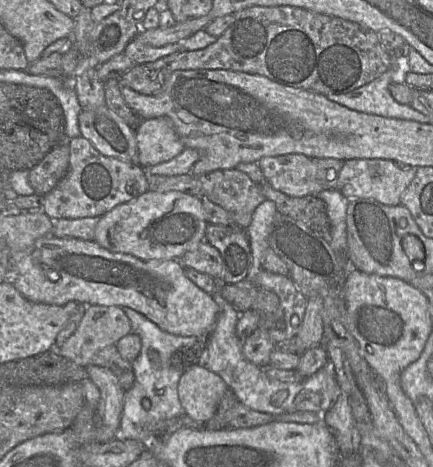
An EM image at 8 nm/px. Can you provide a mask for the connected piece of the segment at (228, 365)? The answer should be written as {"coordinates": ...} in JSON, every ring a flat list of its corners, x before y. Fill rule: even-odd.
{"coordinates":[[219,288,213,292,212,298,219,307,215,325,208,334,208,343,200,357,193,356,189,364,199,364,217,374,237,400,252,410,270,413,274,416,293,412,314,412,323,417,323,414,336,403,342,393,333,363,329,360,322,368,300,382,282,382,270,378,265,368,249,362,243,356,243,343,238,339,235,330,240,314,222,297]]}

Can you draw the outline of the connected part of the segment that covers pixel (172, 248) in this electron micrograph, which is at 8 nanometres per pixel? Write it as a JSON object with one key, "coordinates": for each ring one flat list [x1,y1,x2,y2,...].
{"coordinates":[[147,190,102,215,93,240,111,252,131,254,144,261,180,260,188,250,205,240,208,224,201,196]]}

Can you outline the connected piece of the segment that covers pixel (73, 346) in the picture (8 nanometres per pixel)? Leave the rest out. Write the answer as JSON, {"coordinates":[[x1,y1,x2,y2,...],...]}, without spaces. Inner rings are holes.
{"coordinates":[[86,305,84,315,74,333,55,349,61,356,85,368,91,364,97,352,109,345,115,345,119,339,130,333,130,321,120,307]]}

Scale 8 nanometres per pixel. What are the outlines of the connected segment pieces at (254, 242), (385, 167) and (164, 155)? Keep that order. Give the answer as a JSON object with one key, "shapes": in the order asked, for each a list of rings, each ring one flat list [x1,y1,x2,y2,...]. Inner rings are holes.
{"shapes":[[[265,199,253,212,251,222,249,226,245,229,250,241,252,266,248,272,247,277,244,280,248,280,249,282,254,283,255,276,263,270,262,257,267,248,270,247,269,237,272,230,273,222,277,214,278,211,276,209,275,203,268,199]],[[349,159,344,161,340,171,337,189,347,198,373,198,385,205,396,206,417,168,388,159]],[[169,117,142,120,136,129,136,140,138,164,144,169,167,162,185,149]]]}

